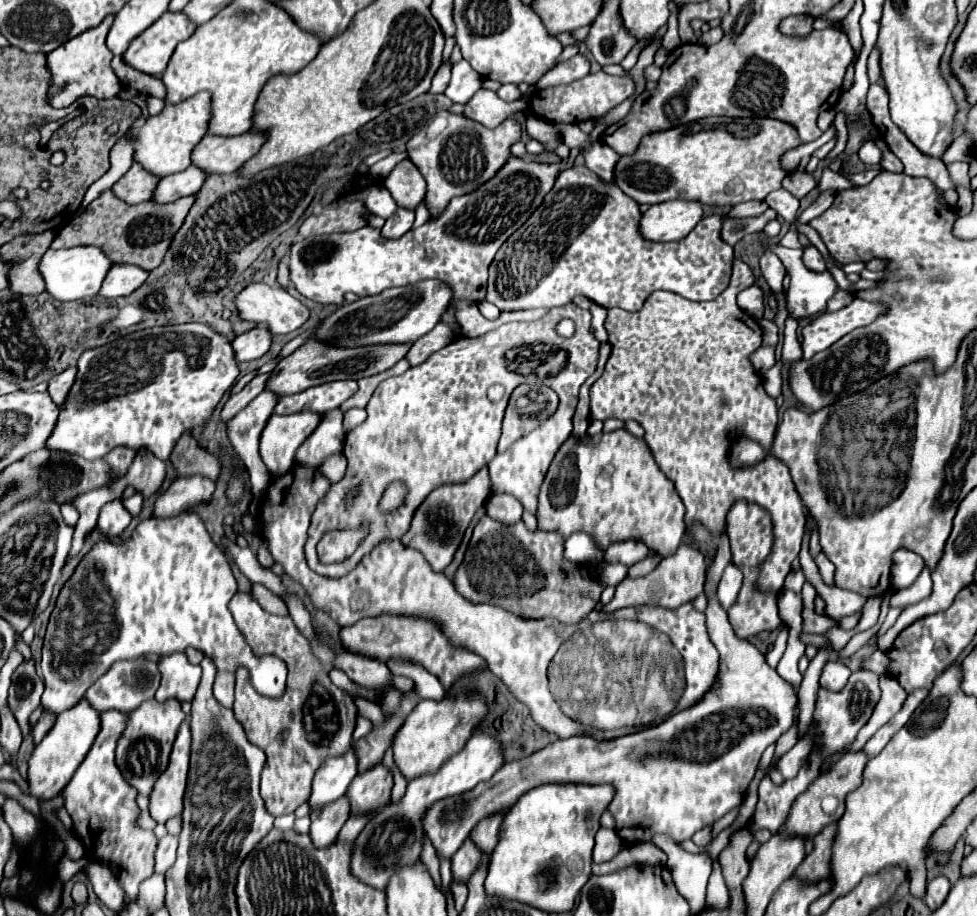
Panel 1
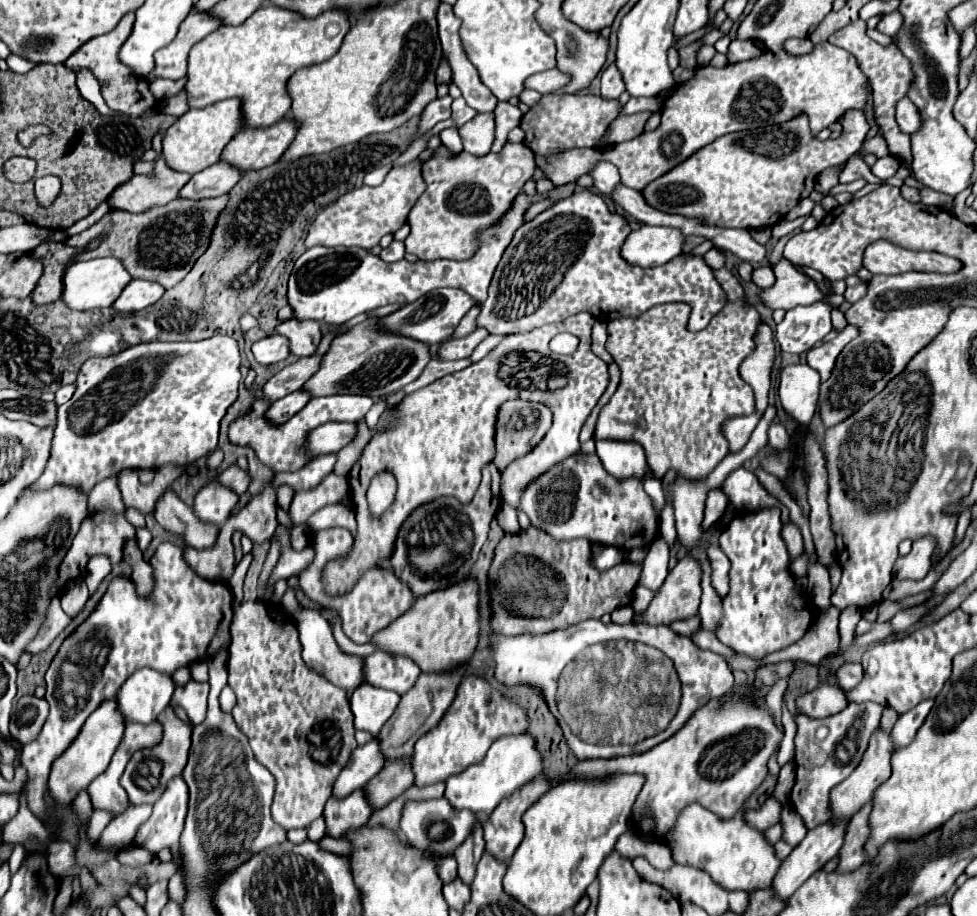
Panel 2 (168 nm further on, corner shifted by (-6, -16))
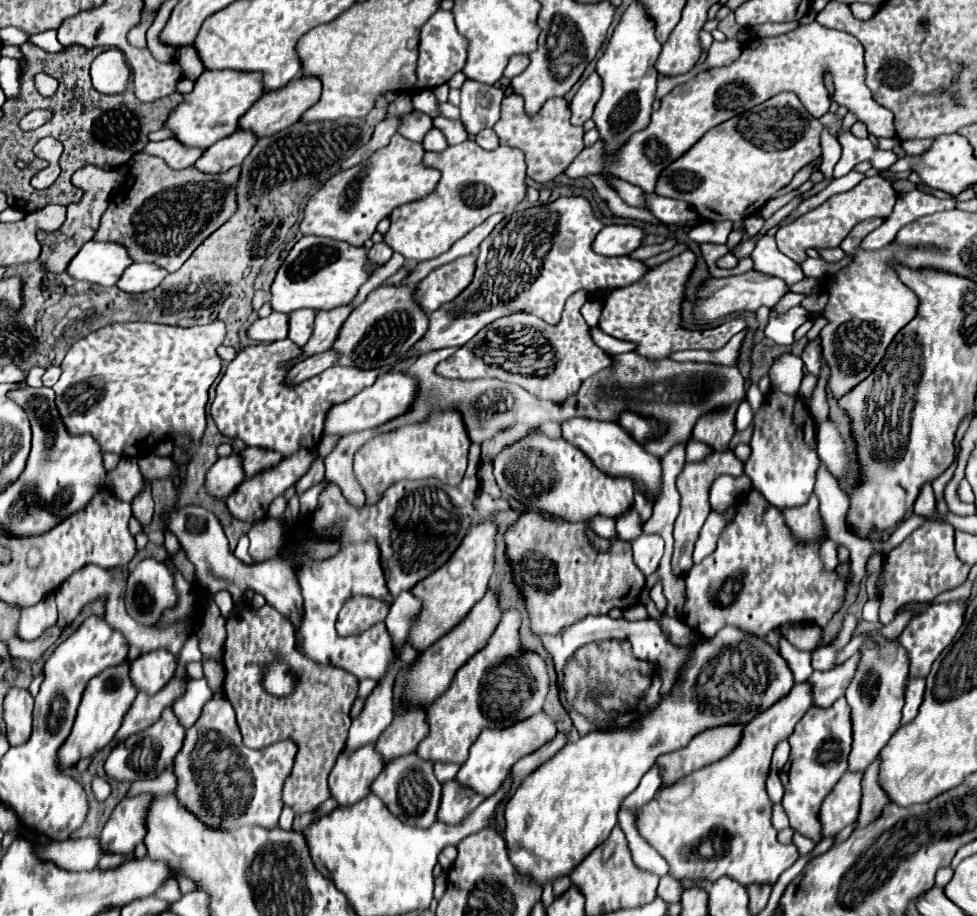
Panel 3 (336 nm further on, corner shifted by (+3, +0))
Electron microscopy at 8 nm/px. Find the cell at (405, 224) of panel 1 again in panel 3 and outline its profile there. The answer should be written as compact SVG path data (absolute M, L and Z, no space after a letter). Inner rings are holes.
M380 242L380 244L374 244L370 250L368 250L368 264L364 266L366 268L366 272L374 272L374 268L380 268L380 266L384 266L390 258L392 258L392 250L388 248L388 244L384 244L384 242Z

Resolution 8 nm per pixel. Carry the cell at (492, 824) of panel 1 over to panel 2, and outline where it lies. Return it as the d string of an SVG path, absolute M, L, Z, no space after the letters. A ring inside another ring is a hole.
M537 776L535 780L531 780L529 784L501 800L501 804L483 822L487 844L485 850L497 860L501 862L511 860L517 846L521 844L523 840L521 816L535 800L539 800L549 790L545 788L545 784L541 784L541 780L545 780L545 776Z

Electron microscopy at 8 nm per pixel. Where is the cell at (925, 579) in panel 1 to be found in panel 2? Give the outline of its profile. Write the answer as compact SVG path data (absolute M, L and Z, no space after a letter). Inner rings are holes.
M929 538L915 540L911 552L897 559L897 564L893 568L893 577L899 580L923 579L931 568L931 552L933 552L933 540Z

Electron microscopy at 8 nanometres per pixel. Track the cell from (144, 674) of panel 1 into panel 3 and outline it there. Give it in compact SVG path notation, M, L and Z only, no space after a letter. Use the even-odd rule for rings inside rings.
M158 648L132 660L130 676L140 692L156 694L174 676L176 666L178 658L172 652Z

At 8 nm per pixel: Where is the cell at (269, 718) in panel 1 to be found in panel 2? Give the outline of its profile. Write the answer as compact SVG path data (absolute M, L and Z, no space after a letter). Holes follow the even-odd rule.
M261 600L243 602L235 608L229 646L229 686L237 696L233 718L239 730L247 734L253 754L277 780L271 804L273 820L285 830L307 828L323 814L323 806L331 798L333 780L345 768L351 752L357 748L347 692L307 668L301 658L301 642L295 622L275 606Z

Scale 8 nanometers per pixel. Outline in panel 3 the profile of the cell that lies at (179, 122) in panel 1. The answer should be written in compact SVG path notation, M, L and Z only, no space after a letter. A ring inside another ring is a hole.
M204 70L202 76L196 80L194 90L184 96L182 104L168 118L166 128L174 130L182 144L196 144L198 148L210 148L214 142L238 130L238 120L262 94L264 94L264 82L260 72Z

